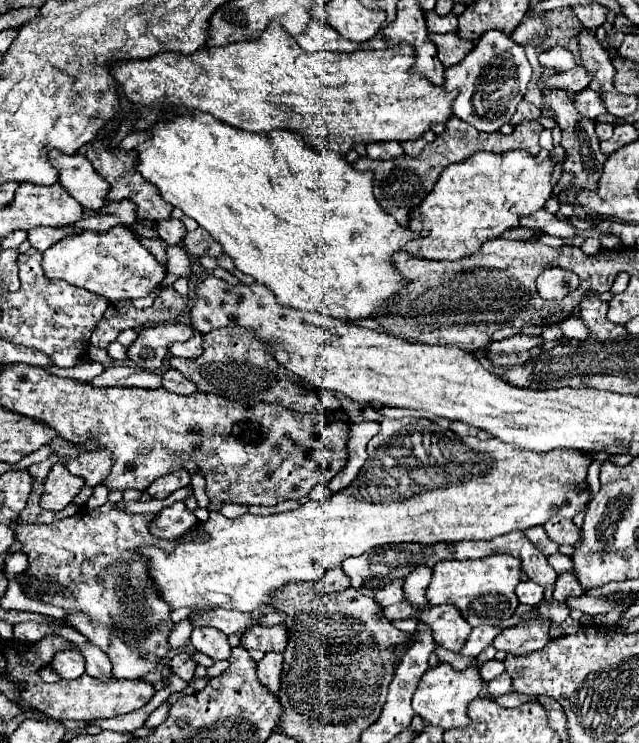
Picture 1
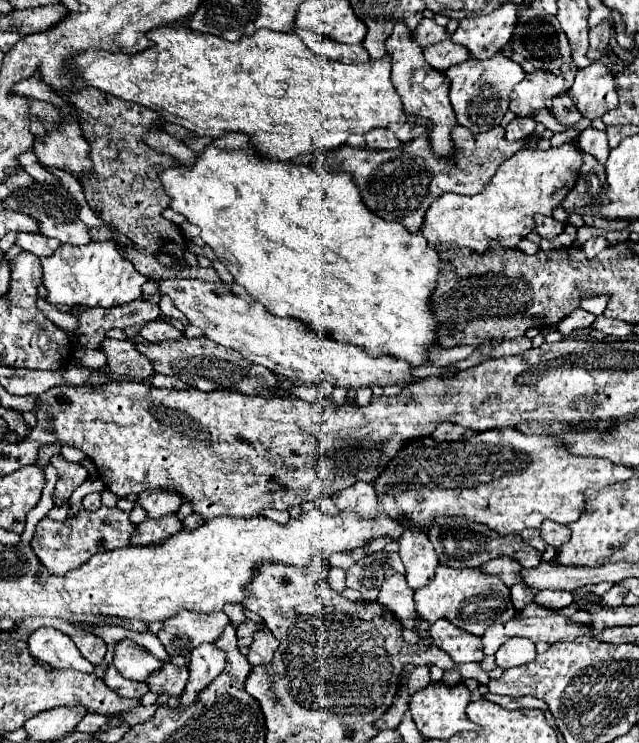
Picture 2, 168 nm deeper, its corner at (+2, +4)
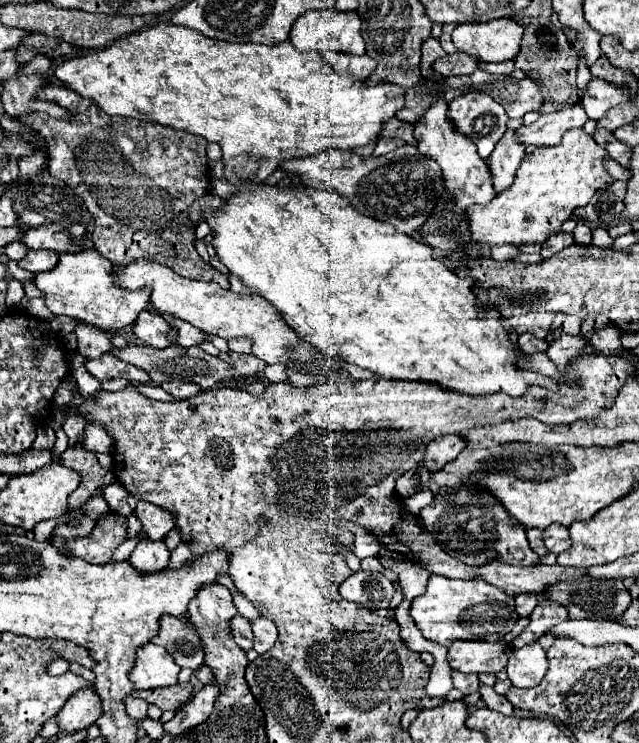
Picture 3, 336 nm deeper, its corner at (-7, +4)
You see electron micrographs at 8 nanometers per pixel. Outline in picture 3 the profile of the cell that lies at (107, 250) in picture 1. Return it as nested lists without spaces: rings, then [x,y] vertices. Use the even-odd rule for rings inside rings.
[[[87,249],[79,253],[61,253],[55,269],[35,275],[35,285],[45,293],[45,305],[55,315],[87,321],[101,329],[123,329],[135,323],[137,315],[147,307],[149,287],[129,291],[113,279],[117,279],[115,265],[101,257],[95,249]]]

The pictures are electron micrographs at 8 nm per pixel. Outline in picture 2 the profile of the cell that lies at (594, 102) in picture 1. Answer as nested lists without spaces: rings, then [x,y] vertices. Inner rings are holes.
[[[560,95],[560,97],[556,97],[556,99],[552,101],[550,113],[558,119],[558,123],[568,125],[568,127],[574,125],[574,123],[578,123],[578,121],[582,119],[580,111],[576,109],[576,105],[572,103],[572,99],[570,99],[568,95]]]

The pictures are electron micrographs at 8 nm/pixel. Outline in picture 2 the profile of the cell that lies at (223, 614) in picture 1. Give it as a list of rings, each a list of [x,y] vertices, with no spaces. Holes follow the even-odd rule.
[[[180,611],[174,617],[164,621],[164,627],[160,629],[158,639],[170,657],[176,657],[176,655],[188,657],[188,653],[196,645],[214,643],[224,631],[224,625],[228,621],[230,621],[228,615],[222,611],[210,613],[210,615]]]

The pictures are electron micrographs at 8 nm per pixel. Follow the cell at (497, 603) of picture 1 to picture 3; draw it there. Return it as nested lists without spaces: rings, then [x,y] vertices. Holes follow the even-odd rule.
[[[431,575],[425,593],[413,599],[411,617],[425,639],[437,641],[445,647],[449,647],[455,639],[499,641],[513,629],[519,619],[515,611],[515,597],[507,595],[503,589],[481,579],[461,581],[441,575]]]

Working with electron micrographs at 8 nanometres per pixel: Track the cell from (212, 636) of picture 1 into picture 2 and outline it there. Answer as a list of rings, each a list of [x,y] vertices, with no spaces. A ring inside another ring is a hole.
[[[214,643],[196,647],[192,651],[190,663],[188,663],[190,679],[188,679],[184,693],[180,695],[176,709],[194,705],[198,701],[200,693],[204,691],[204,687],[208,687],[224,671],[224,665],[226,665],[226,653],[220,651]]]

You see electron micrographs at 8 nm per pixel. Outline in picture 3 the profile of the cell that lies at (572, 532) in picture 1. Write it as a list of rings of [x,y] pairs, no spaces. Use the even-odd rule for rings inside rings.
[[[553,523],[549,525],[545,531],[543,531],[543,543],[547,545],[547,549],[555,555],[567,551],[571,547],[571,537],[569,537],[569,529],[559,525],[559,523]]]

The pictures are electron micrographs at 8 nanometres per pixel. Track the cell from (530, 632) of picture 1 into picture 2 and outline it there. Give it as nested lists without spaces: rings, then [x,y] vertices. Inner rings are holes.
[[[522,637],[508,639],[496,653],[496,665],[502,669],[520,667],[520,665],[526,665],[534,659],[536,659],[534,643],[530,639],[522,639]]]

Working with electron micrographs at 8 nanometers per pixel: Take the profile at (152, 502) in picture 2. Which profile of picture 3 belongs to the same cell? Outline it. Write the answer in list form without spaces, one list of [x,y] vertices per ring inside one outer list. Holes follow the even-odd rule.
[[[139,501],[135,511],[137,511],[137,517],[141,519],[143,531],[145,531],[145,535],[149,535],[149,539],[155,539],[155,541],[163,539],[175,527],[173,513],[161,509],[153,503]]]

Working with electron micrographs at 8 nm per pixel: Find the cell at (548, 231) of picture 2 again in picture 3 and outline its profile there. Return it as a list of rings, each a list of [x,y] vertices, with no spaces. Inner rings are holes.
[[[559,231],[559,233],[551,235],[547,241],[543,241],[541,255],[543,255],[543,259],[549,259],[551,255],[559,253],[561,249],[565,249],[565,247],[569,247],[569,245],[573,245],[573,243],[575,243],[573,233],[563,233],[563,231]]]

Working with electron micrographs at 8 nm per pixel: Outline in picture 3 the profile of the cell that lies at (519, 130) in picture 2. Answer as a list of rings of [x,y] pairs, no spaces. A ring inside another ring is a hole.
[[[509,129],[499,145],[495,147],[495,151],[489,155],[489,165],[491,165],[491,173],[493,173],[493,185],[495,191],[499,193],[501,189],[507,189],[513,183],[515,171],[521,163],[521,159],[525,157],[525,145],[519,145],[517,131]]]

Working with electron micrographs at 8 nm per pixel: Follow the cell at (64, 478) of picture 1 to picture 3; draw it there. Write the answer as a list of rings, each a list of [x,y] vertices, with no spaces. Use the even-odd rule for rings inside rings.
[[[73,447],[73,449],[67,449],[63,455],[61,455],[61,463],[73,471],[77,471],[81,475],[81,483],[79,487],[69,495],[69,507],[77,509],[81,507],[89,497],[91,493],[97,489],[97,487],[105,487],[109,483],[115,481],[113,473],[103,469],[99,463],[97,463],[97,457],[95,453],[91,451],[85,451],[81,447]]]

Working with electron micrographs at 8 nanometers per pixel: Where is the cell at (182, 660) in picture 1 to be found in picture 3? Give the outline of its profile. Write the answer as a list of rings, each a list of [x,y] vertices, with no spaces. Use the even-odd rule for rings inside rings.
[[[175,683],[171,687],[159,687],[159,689],[147,689],[147,691],[135,691],[137,697],[157,705],[159,709],[169,709],[169,711],[177,711],[183,703],[187,703],[191,699],[193,693],[193,685],[187,683]]]

